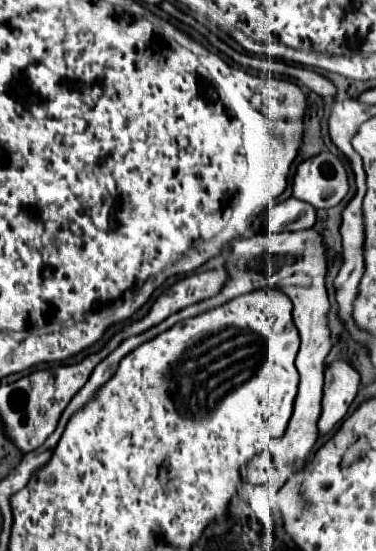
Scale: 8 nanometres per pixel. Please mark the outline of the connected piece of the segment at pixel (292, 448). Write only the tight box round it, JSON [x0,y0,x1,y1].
[90,228,332,468]

